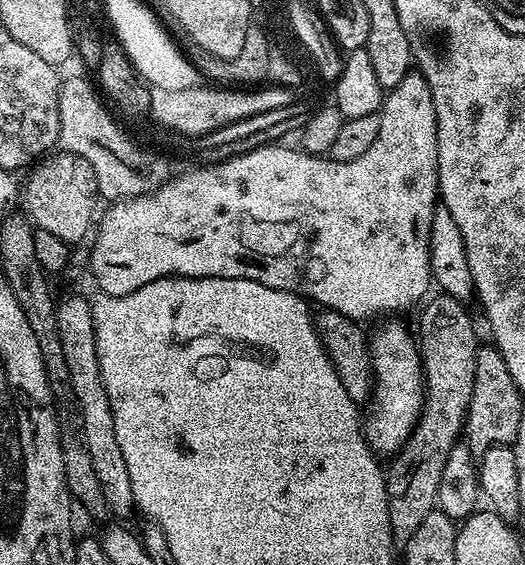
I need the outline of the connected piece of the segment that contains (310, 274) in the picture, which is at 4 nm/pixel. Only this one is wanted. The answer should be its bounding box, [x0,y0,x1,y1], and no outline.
[90,70,440,322]

